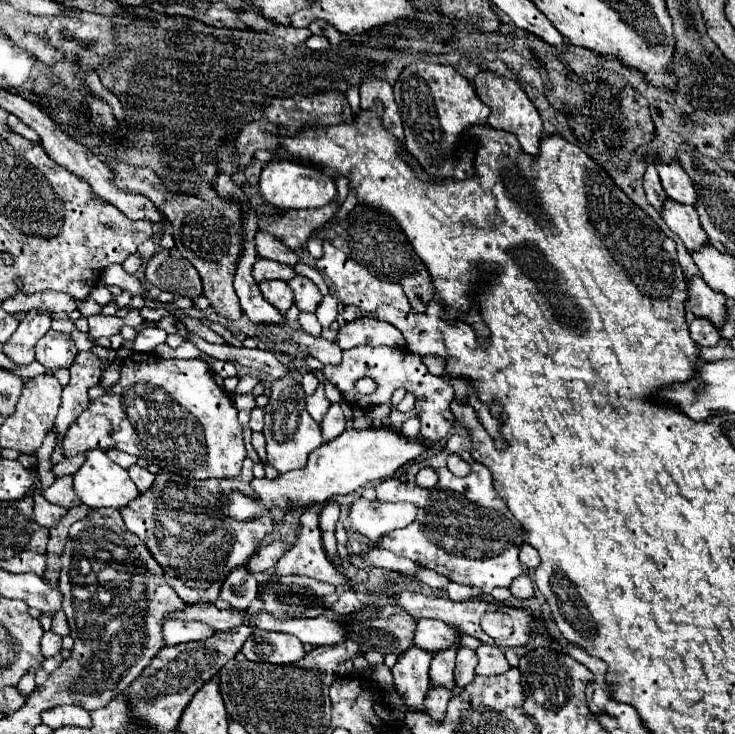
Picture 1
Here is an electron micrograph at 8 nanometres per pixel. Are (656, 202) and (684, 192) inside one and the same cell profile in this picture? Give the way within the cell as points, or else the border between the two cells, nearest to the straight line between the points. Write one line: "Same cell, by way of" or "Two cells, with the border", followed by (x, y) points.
Two cells, with the border (654, 162), (663, 185), (663, 190), (667, 193), (668, 199)

